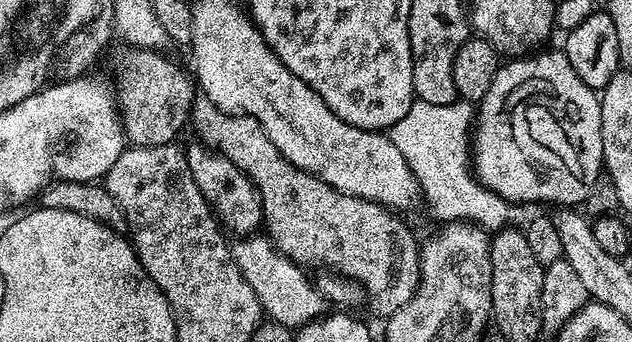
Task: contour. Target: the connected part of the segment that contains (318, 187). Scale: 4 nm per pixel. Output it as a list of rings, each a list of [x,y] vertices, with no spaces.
[[[195,96],[194,108],[190,110],[190,121],[192,129],[194,125],[195,135],[198,136],[195,138],[201,144],[232,159],[232,163],[236,163],[236,167],[240,167],[240,171],[244,171],[244,175],[252,179],[252,183],[260,191],[265,232],[282,256],[303,267],[327,265],[330,268],[327,270],[347,281],[353,281],[362,290],[368,305],[370,301],[371,311],[379,313],[379,318],[382,319],[400,311],[400,307],[404,307],[404,303],[412,299],[418,286],[420,241],[419,238],[414,238],[413,231],[398,218],[401,216],[395,210],[387,209],[385,205],[375,201],[336,191],[308,171],[288,163],[288,159],[284,159],[280,151],[276,151],[276,143],[272,143],[272,139],[264,135],[256,119],[220,111],[207,97]]]

